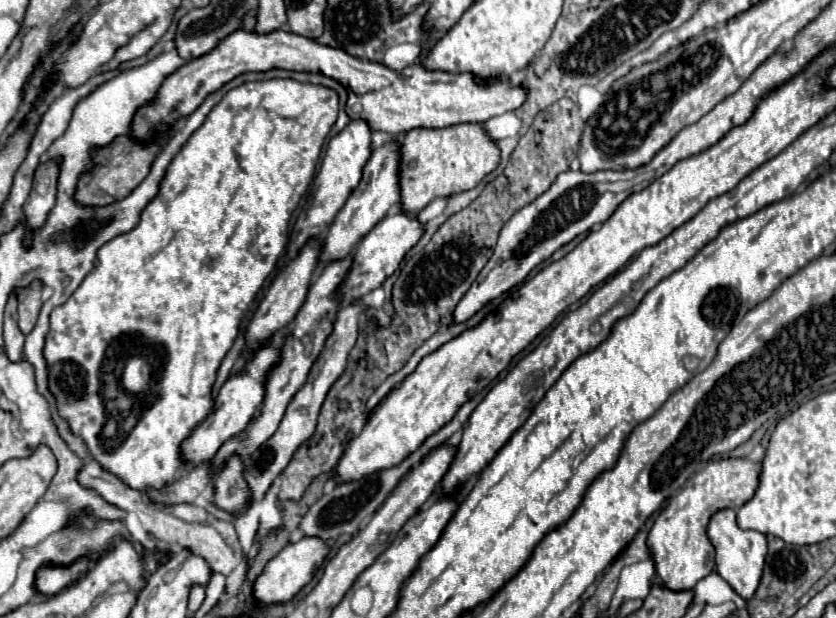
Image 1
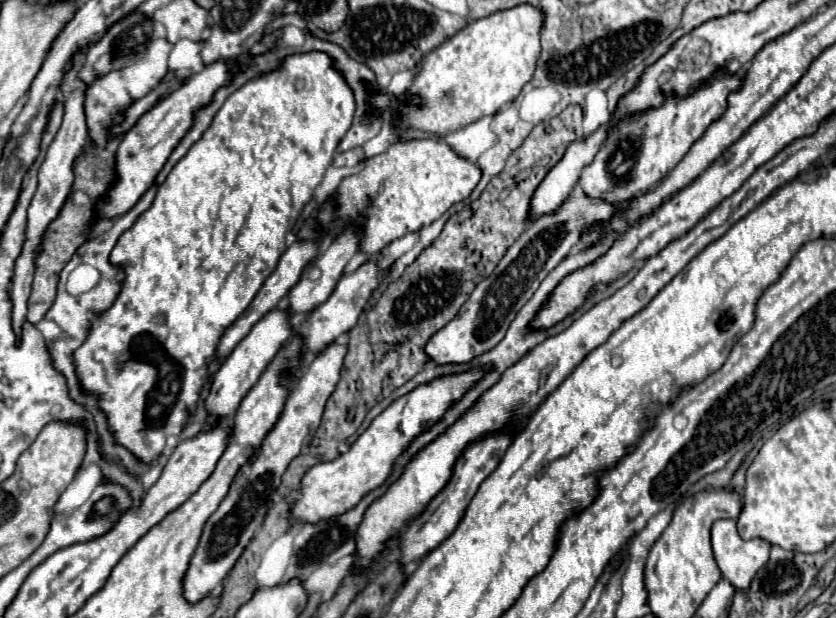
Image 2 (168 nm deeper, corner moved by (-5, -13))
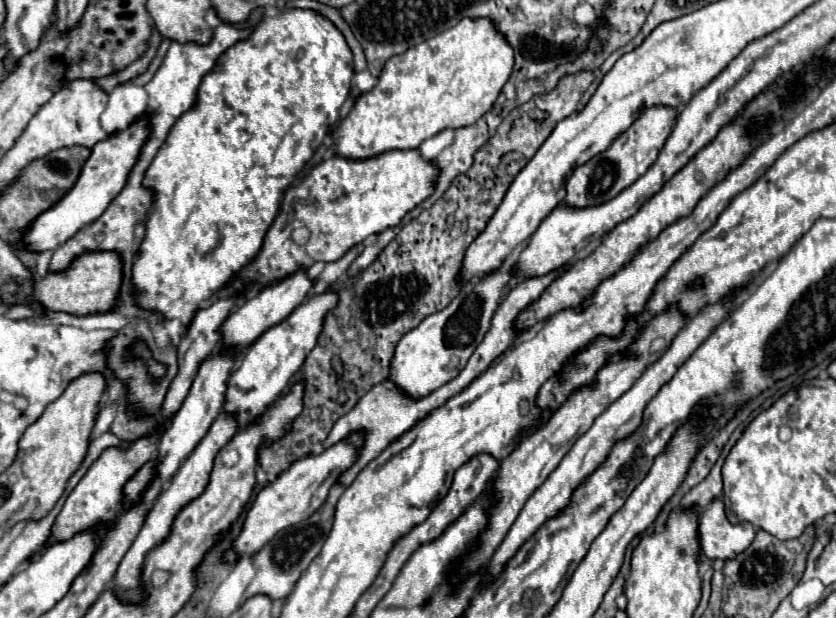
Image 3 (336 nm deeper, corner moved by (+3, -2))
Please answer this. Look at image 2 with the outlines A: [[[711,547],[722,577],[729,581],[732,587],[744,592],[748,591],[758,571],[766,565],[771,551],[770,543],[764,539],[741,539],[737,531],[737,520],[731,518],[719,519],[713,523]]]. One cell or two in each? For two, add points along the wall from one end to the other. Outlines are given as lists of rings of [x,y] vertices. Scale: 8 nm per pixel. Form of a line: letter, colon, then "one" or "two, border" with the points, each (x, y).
A: one

